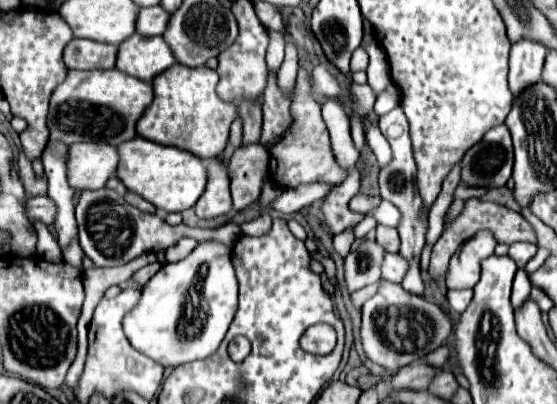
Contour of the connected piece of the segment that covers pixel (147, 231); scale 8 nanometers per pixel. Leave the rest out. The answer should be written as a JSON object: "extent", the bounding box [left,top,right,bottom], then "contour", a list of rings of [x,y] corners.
{"extent":[77,188,241,266],"contour":[[[109,188],[101,190],[85,190],[79,196],[77,204],[77,224],[79,224],[79,242],[83,252],[93,260],[97,266],[119,266],[127,264],[129,260],[153,252],[157,248],[169,248],[177,240],[191,236],[197,242],[201,240],[219,240],[227,246],[233,246],[235,240],[241,234],[241,228],[237,224],[225,224],[217,230],[203,230],[203,228],[191,228],[185,224],[179,226],[169,226],[163,218],[157,214],[147,214],[137,210],[135,206],[127,204],[123,196]]]}

